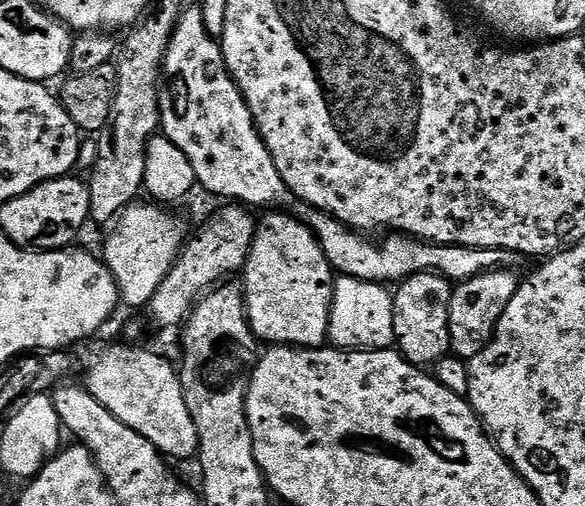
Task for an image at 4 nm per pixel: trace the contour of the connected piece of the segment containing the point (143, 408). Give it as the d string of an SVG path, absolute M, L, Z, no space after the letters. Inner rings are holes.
M90 345L82 353L82 365L86 368L84 388L96 398L101 405L108 407L120 423L132 427L144 439L148 439L167 458L191 457L198 452L198 436L196 423L192 423L192 415L188 415L188 403L184 403L182 379L177 368L174 369L158 353L149 353L146 349L133 349L130 345Z

